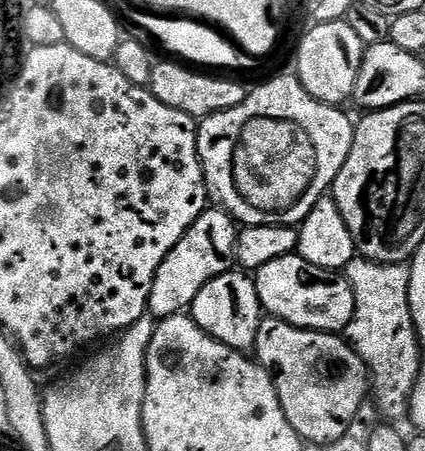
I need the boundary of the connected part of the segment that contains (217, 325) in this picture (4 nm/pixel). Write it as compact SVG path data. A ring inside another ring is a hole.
M231 272L208 280L208 284L200 288L188 313L196 324L200 324L200 328L204 328L204 332L208 332L208 336L220 340L220 344L228 344L228 348L250 352L258 345L258 329L264 311L258 299L256 284L249 273Z

